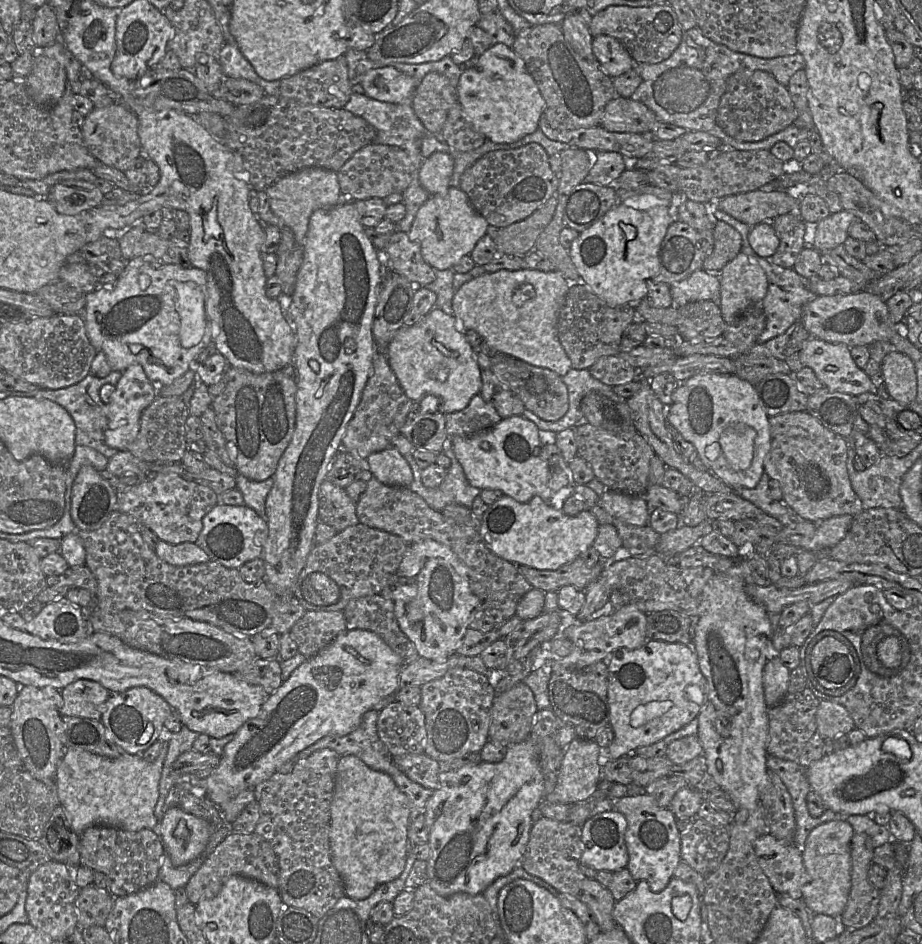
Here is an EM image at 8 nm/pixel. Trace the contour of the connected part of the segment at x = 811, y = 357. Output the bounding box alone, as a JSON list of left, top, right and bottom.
[798,338,876,397]

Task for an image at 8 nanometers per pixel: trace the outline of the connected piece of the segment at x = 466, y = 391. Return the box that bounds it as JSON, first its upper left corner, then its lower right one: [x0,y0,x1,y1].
[385,307,482,414]

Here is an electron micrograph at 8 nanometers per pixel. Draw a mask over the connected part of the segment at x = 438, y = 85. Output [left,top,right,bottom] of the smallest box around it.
[412,72,457,142]

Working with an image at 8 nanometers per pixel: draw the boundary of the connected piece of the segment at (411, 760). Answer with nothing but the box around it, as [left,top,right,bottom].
[392,753,441,789]

